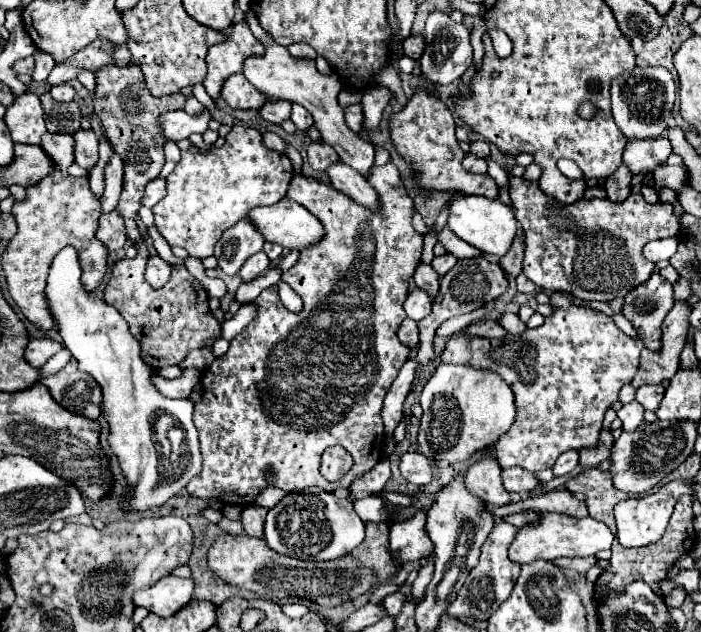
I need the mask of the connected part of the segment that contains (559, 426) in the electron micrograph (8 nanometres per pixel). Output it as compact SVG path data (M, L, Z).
M561 292L551 294L551 304L555 306L555 314L547 316L545 324L535 330L527 330L519 336L507 334L501 340L455 334L451 336L441 354L443 364L469 364L501 374L503 380L515 392L515 422L507 430L507 434L503 434L493 446L495 458L503 468L521 466L529 472L539 472L551 468L565 450L581 450L595 446L599 440L603 414L619 400L619 390L633 380L639 368L639 354L643 350L643 342L639 338L623 334L609 316L591 308L573 306L571 296Z

